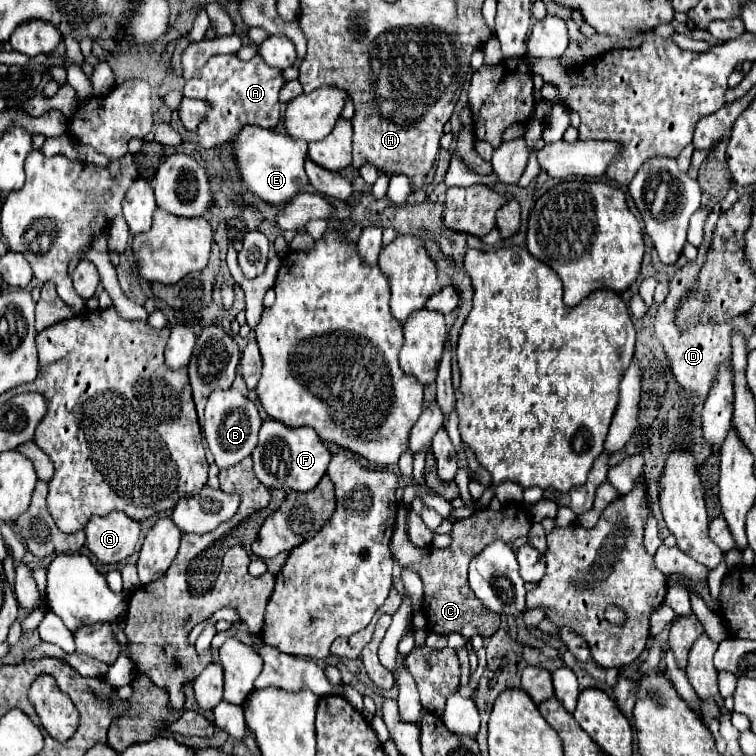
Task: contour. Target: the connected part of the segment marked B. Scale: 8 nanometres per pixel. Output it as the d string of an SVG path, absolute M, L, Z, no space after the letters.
M230 388L230 390L214 390L208 396L206 402L206 412L204 412L204 438L208 442L210 452L214 454L216 466L218 468L228 468L228 466L236 466L240 464L246 456L252 454L252 450L256 448L256 434L262 426L262 418L258 414L256 404L246 398L244 394L240 394L238 390Z

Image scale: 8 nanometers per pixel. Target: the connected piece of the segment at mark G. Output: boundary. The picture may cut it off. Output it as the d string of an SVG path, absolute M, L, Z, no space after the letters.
M110 512L104 518L94 516L84 532L88 550L102 564L116 564L134 554L140 538L140 522L128 518L124 512Z

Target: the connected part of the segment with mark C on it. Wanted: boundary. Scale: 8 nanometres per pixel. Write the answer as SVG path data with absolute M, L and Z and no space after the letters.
M400 506L398 516L396 516L394 534L390 540L390 552L402 568L416 572L424 582L424 614L428 618L426 622L428 630L438 632L438 634L456 632L468 640L476 634L490 638L500 628L500 616L488 610L486 606L482 606L480 600L472 594L472 588L468 586L468 564L476 554L480 554L484 546L492 542L500 540L500 542L510 544L516 538L526 536L532 526L528 510L520 506L506 506L506 510L500 510L500 512L494 512L490 508L476 510L472 516L462 518L454 524L452 544L446 550L438 550L434 546L416 548L408 538L406 520L408 520L408 508Z

